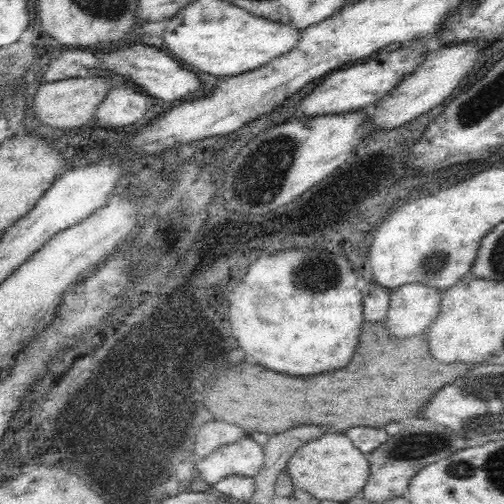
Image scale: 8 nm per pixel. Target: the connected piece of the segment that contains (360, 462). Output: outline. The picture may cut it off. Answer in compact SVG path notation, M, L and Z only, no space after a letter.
M326 434L309 440L294 452L285 468L295 489L307 492L319 501L344 502L360 496L369 475L366 454L360 452L345 434Z

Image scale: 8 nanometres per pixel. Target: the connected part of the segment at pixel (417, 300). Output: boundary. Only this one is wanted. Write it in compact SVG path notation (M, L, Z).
M417 283L404 284L390 290L387 315L382 320L387 332L401 340L426 332L428 325L436 318L442 295L443 292L440 289Z

